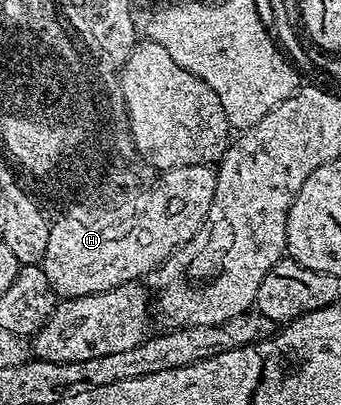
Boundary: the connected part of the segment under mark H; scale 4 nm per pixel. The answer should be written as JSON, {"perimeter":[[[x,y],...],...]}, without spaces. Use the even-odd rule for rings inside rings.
{"perimeter":[[[181,165],[177,169],[169,169],[155,177],[145,190],[138,191],[137,197],[114,203],[109,208],[91,208],[77,207],[75,211],[63,211],[59,216],[54,216],[51,228],[49,229],[49,245],[45,245],[45,257],[42,261],[42,269],[45,277],[49,277],[49,285],[53,285],[56,296],[63,299],[76,299],[77,297],[85,297],[86,295],[96,295],[102,291],[111,291],[114,287],[120,287],[126,283],[134,283],[142,280],[142,275],[150,276],[158,271],[159,267],[175,252],[178,247],[185,245],[197,233],[197,229],[201,229],[201,225],[205,221],[205,217],[209,213],[209,205],[213,205],[213,193],[217,189],[217,177],[215,176],[216,168],[211,165]],[[147,219],[147,235],[139,235],[139,223],[145,222]]]}

